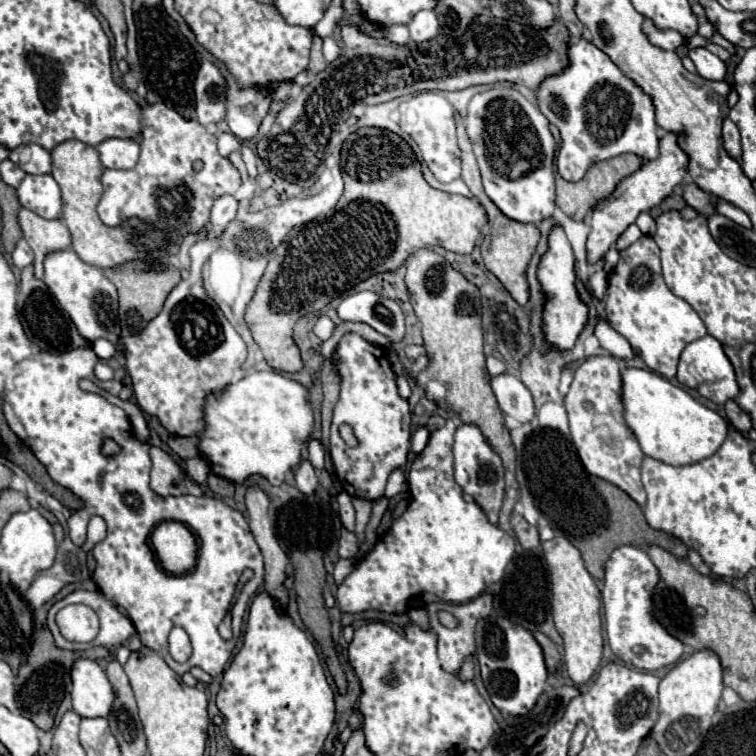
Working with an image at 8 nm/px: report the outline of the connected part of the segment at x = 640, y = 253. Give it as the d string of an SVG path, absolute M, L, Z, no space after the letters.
M647 235L621 251L615 273L609 279L605 315L609 325L631 343L635 355L639 355L651 371L657 371L667 379L675 377L677 361L685 345L707 335L707 329L693 307L675 297L665 285L659 263L659 247Z

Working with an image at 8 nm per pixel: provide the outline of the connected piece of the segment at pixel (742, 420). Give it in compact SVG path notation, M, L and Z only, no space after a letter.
M735 401L725 403L725 413L727 413L727 419L733 423L733 427L739 429L741 433L747 433L751 429L751 417Z

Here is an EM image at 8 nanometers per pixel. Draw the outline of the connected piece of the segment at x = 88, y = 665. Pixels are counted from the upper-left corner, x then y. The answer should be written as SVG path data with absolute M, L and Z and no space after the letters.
M77 659L71 669L73 711L81 717L107 717L113 703L113 689L105 671L91 659Z

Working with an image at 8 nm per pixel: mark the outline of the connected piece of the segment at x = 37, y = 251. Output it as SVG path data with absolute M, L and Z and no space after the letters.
M29 209L19 211L19 225L23 239L29 243L35 255L35 275L43 277L43 259L51 251L61 251L71 247L71 233L61 219L43 219Z

